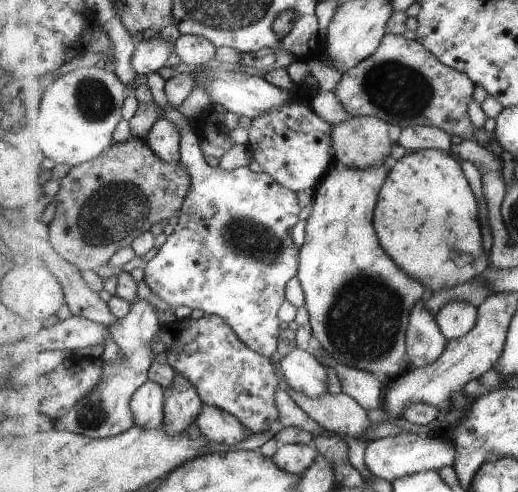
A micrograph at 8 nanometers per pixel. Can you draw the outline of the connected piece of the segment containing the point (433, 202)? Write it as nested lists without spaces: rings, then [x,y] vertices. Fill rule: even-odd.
[[[428,148],[427,150],[418,150],[406,154],[404,157],[400,158],[396,162],[392,162],[392,170],[388,174],[387,180],[379,193],[379,204],[377,205],[375,211],[375,228],[380,240],[380,245],[388,252],[388,255],[410,276],[418,281],[421,281],[429,290],[429,292],[439,292],[443,289],[452,289],[456,286],[460,286],[463,283],[469,282],[470,280],[476,280],[482,273],[484,273],[490,266],[492,266],[490,255],[486,254],[486,249],[484,249],[484,243],[482,243],[482,231],[480,231],[480,221],[478,220],[478,199],[464,175],[464,169],[460,165],[460,159],[454,156],[449,151],[437,150],[436,148]],[[452,253],[468,253],[473,257],[471,263],[467,263],[460,267]]]

